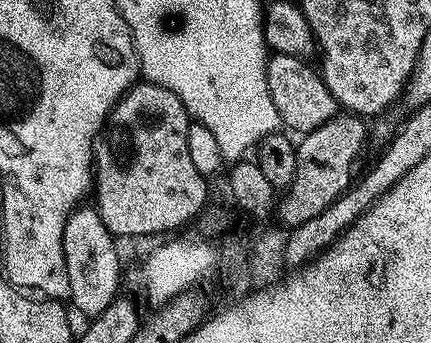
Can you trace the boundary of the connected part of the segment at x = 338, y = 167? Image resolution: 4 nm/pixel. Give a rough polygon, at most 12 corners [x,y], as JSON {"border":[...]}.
{"border":[[338,113],[296,148],[294,181],[275,218],[318,217],[354,182],[363,118]]}

